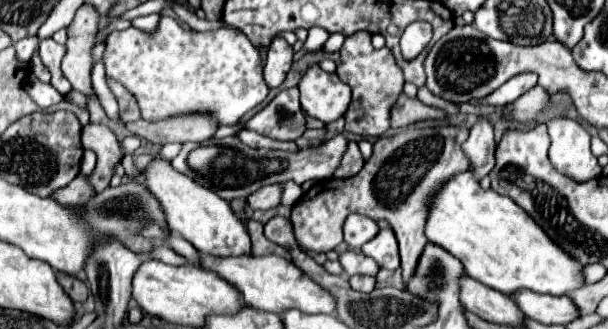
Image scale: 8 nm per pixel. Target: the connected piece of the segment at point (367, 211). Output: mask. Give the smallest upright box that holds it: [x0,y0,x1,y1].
[292,126,470,286]

